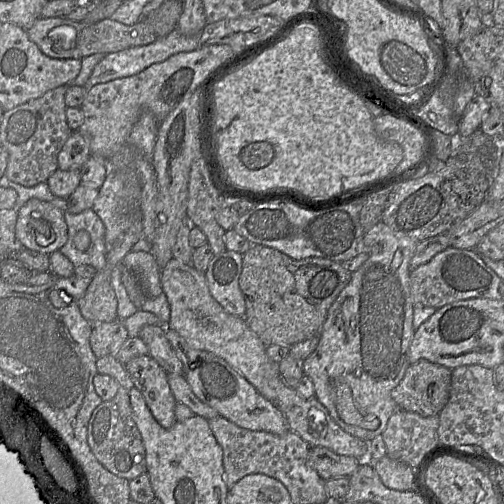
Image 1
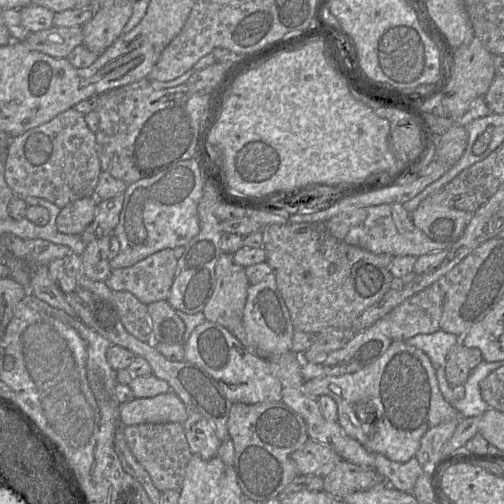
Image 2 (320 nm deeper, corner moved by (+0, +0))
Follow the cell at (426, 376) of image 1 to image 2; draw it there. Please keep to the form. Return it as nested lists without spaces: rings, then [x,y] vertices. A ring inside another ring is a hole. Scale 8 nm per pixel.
[[[457,343],[446,356],[444,368],[447,381],[452,387],[464,384],[482,361],[483,356],[480,349]]]

